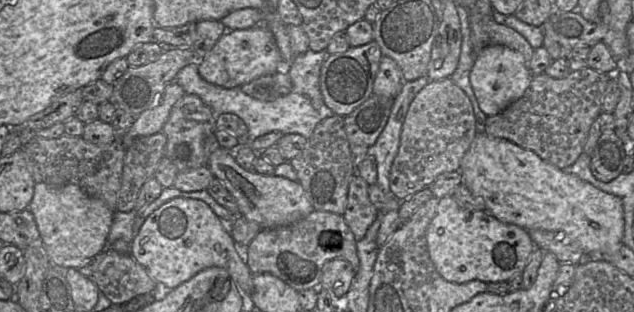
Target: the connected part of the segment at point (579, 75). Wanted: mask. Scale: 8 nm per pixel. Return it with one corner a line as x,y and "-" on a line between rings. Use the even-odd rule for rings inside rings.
589,67
571,72
567,77
562,79
556,79
552,78
546,73
541,73
539,75
532,75
531,74
531,81
528,86
528,88
525,90
524,94
515,102
510,104
508,107
506,107
504,110
502,110
500,113
494,115
494,116
487,116
486,122
485,122
485,133
493,138
503,138
508,141
511,141
515,143
516,145
525,148
527,150
530,150
534,152
536,155
538,155
541,159
544,161
556,166
559,169
563,169
567,166
572,165
576,159
579,157
579,155
583,152
583,146
586,141
586,138
589,133
589,129
592,125
592,123
597,119
599,114
602,112
602,98
604,95
604,92
606,90
607,84
611,78
612,74
606,74
602,72
598,72
596,70
593,70

